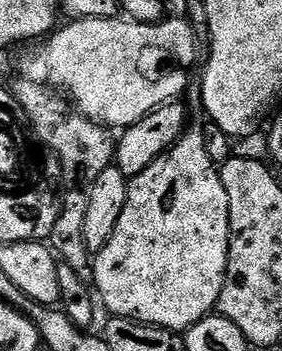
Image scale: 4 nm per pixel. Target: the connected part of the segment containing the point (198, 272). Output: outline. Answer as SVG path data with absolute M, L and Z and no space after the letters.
M188 129L183 132L183 137L172 145L166 155L162 155L157 161L153 161L153 165L149 165L149 169L145 169L145 173L130 176L127 185L127 200L125 201L125 209L121 213L121 221L117 221L117 229L113 233L113 237L109 237L105 249L98 252L93 259L95 269L93 287L102 306L104 303L111 310L110 314L120 319L135 319L138 323L152 323L154 327L164 327L180 333L186 332L187 328L216 310L227 276L229 237L231 236L230 220L229 193L225 193L225 185L221 185L219 167L209 157L209 149L205 149L203 132L199 129L196 131Z

